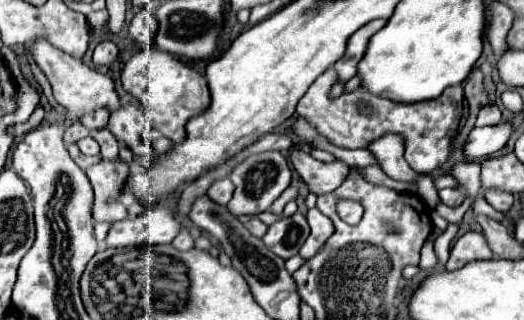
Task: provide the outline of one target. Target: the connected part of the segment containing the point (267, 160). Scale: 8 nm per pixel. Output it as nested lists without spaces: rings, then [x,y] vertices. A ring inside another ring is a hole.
[[[261,152],[261,154],[249,154],[243,162],[239,162],[231,174],[229,180],[235,184],[235,194],[229,200],[227,208],[233,216],[241,214],[261,214],[271,208],[271,204],[283,194],[283,190],[291,182],[291,168],[281,152]]]

